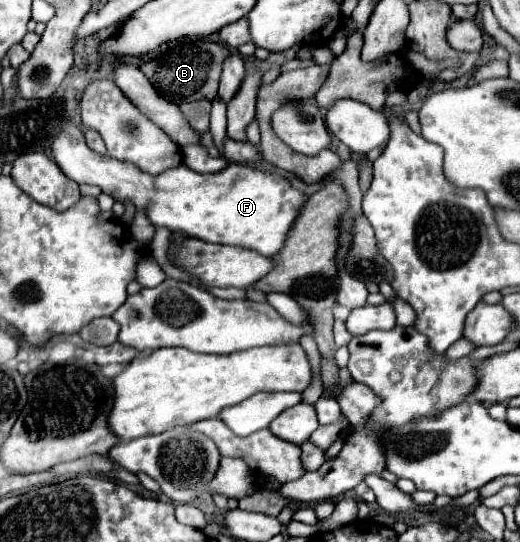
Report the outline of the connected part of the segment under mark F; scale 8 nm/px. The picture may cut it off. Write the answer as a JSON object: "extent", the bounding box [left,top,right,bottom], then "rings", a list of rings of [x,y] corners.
{"extent":[52,125,306,257],"rings":[[[66,125],[58,133],[58,137],[52,143],[52,153],[54,153],[54,161],[58,163],[58,167],[70,179],[74,179],[76,183],[96,185],[106,195],[114,197],[120,203],[130,201],[136,209],[146,213],[146,217],[152,221],[154,227],[166,227],[172,233],[182,233],[186,237],[202,239],[206,243],[222,243],[222,245],[236,245],[236,247],[252,249],[264,257],[272,257],[274,253],[278,253],[282,249],[284,237],[286,237],[288,229],[292,227],[300,207],[306,201],[306,197],[300,191],[296,191],[282,175],[268,173],[264,169],[250,169],[246,165],[228,165],[224,171],[212,173],[212,175],[200,175],[200,173],[188,169],[186,165],[178,165],[178,167],[168,169],[160,175],[150,175],[150,173],[136,169],[136,165],[132,165],[132,163],[116,161],[108,155],[96,155],[86,145],[84,135],[76,125]]]}

